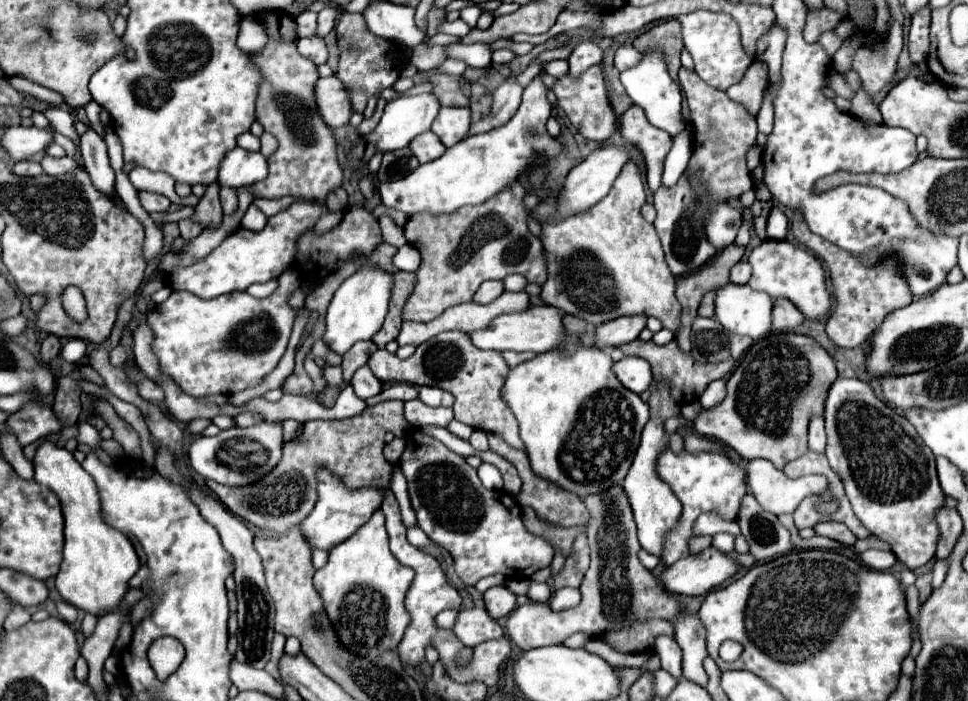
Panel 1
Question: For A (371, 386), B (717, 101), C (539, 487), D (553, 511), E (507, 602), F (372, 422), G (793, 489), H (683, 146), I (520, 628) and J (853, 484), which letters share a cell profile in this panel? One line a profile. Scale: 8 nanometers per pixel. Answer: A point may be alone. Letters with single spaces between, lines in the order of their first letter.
A
B
C D
E
F
G
H
I
J

